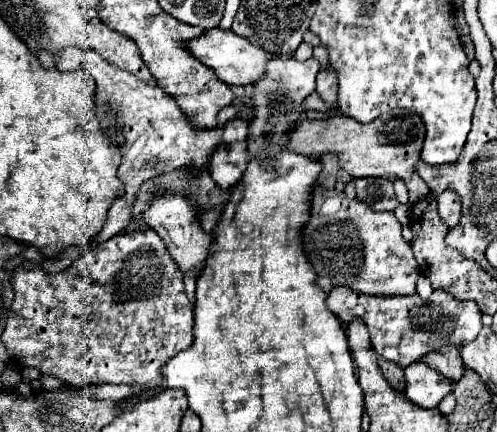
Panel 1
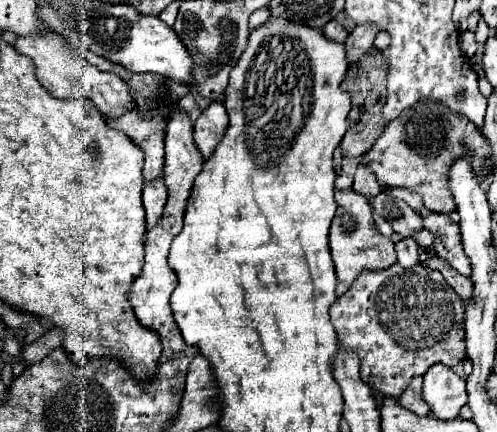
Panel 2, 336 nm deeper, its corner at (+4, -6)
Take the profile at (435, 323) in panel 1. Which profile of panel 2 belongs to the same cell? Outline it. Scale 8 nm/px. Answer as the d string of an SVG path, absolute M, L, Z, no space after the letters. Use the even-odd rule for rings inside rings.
M393 264L393 268L385 268L381 272L361 272L361 276L349 286L349 290L339 296L337 304L333 304L331 322L339 332L341 348L359 356L361 380L385 396L397 398L413 376L423 376L429 366L437 362L455 366L457 362L467 358L463 328L465 304L453 292L453 288L449 288L441 272L421 264L413 270L405 270L401 268L401 264Z

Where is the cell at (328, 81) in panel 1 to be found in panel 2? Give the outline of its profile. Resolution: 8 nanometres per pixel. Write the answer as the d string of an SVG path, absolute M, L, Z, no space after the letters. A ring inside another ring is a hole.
M361 24L347 36L345 50L347 50L349 64L355 64L365 52L369 52L377 32L379 32L379 28L373 28L373 24Z

